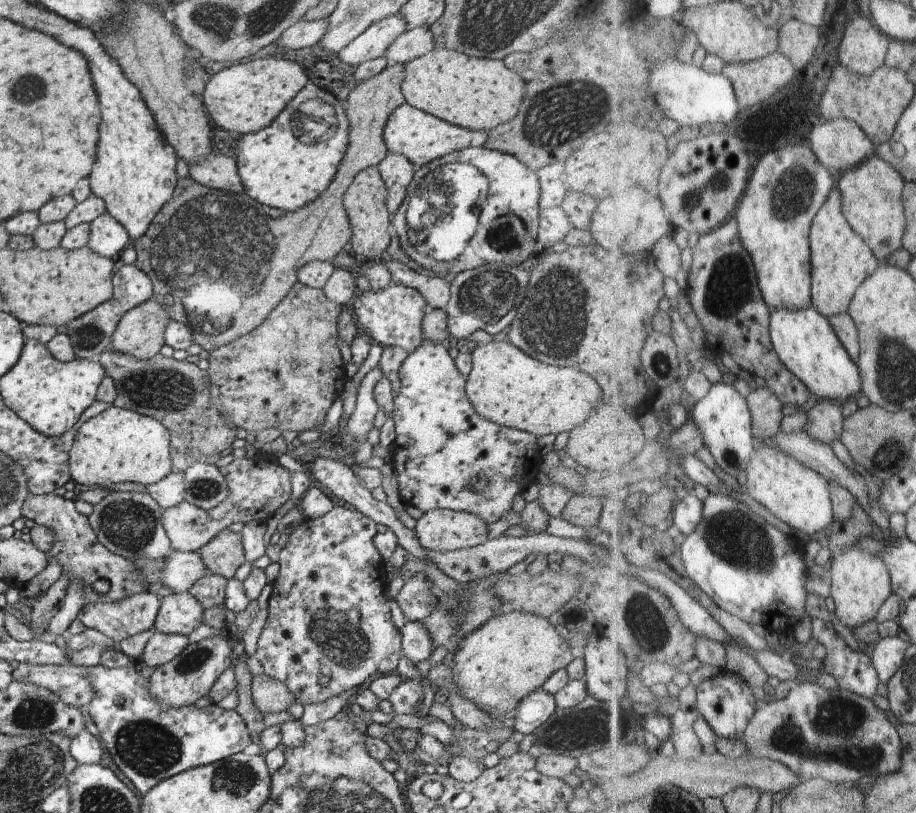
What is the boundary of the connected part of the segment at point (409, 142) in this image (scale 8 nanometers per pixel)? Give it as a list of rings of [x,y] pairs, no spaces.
[[[404,103],[388,116],[382,138],[386,142],[389,153],[406,156],[418,168],[430,160],[464,147],[482,147],[487,140],[487,132],[471,131],[458,125],[451,125],[437,116]]]

